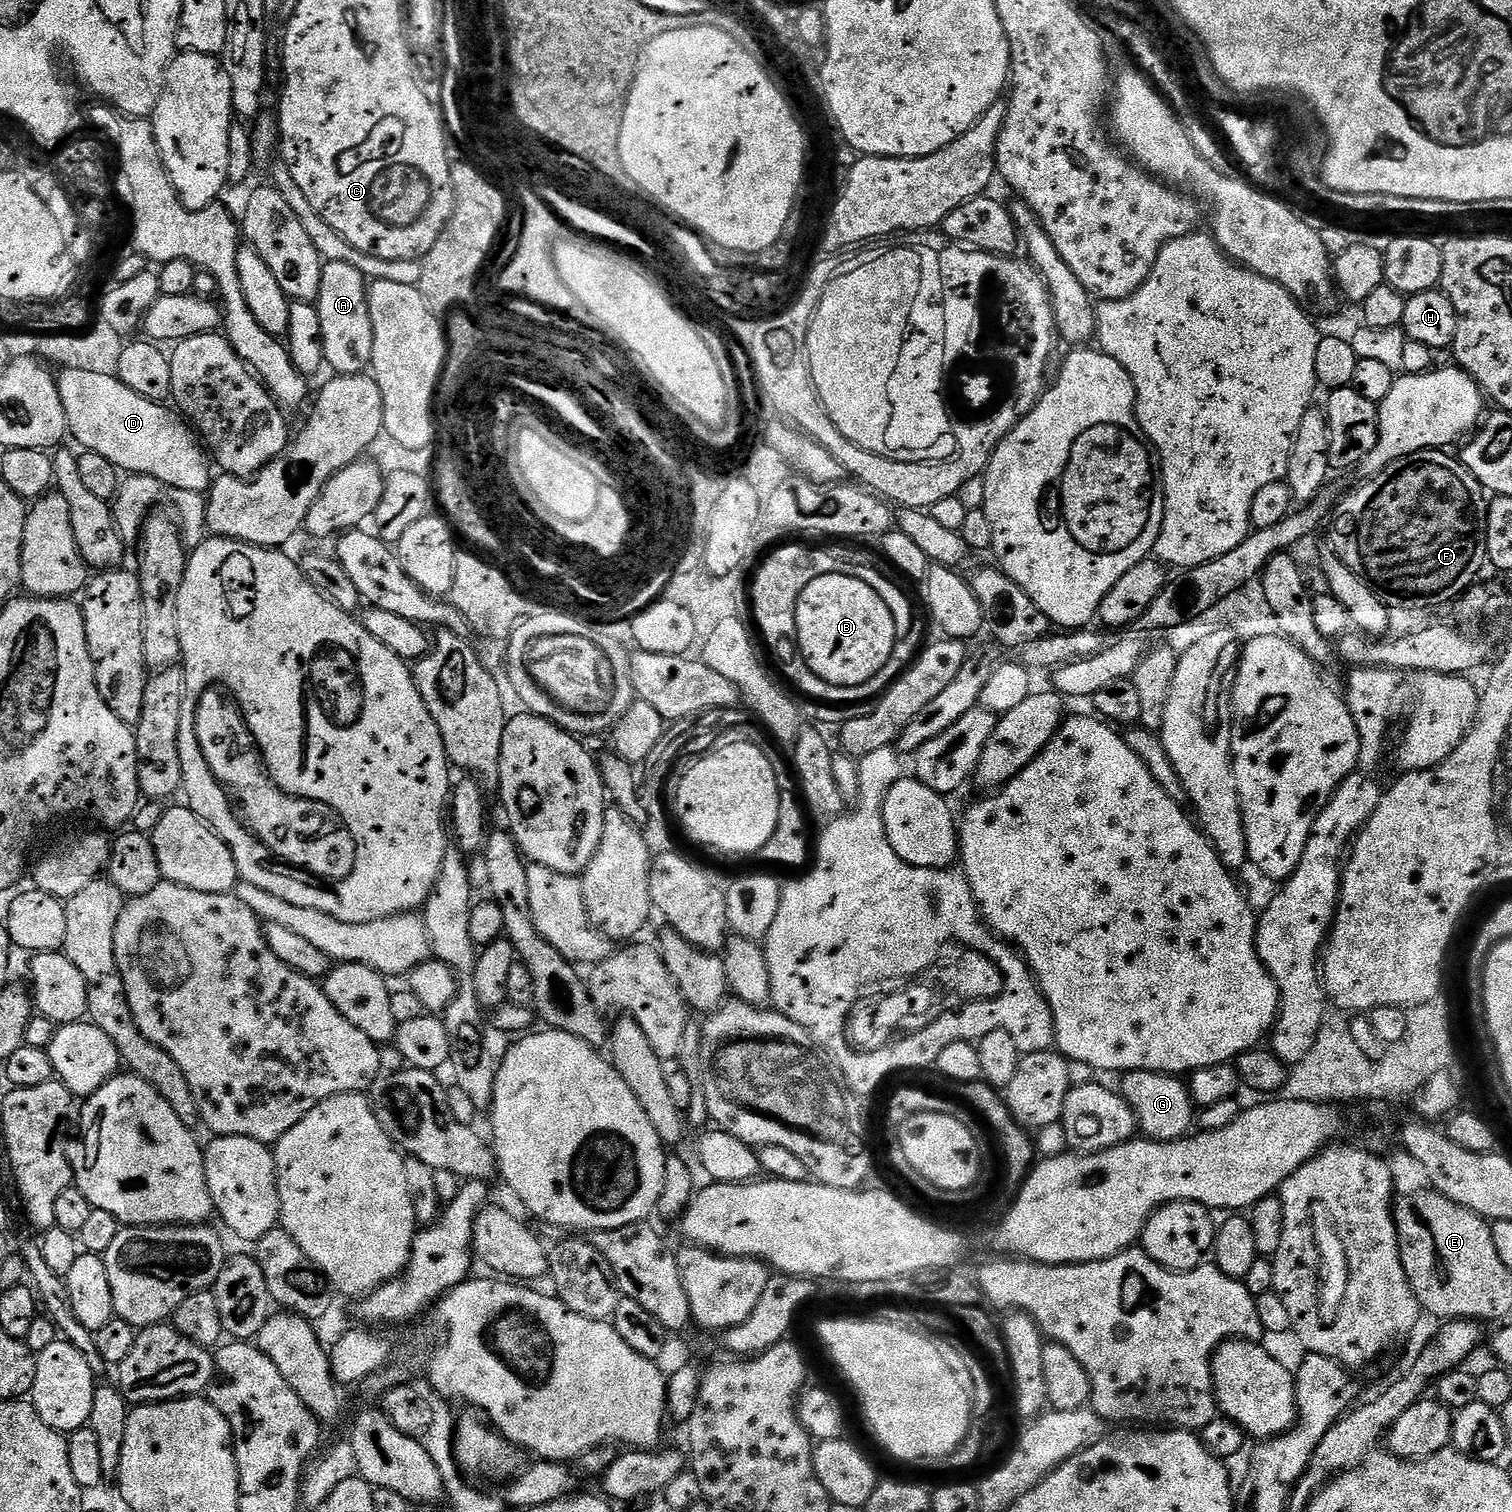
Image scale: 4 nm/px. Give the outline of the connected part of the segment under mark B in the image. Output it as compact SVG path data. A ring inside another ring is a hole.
M830 570L824 576L814 578L798 598L796 607L796 647L804 661L827 684L842 686L849 690L868 684L888 663L896 652L898 633L894 614L890 614L886 602L874 594L872 584L858 582L858 578L849 576L847 571Z

